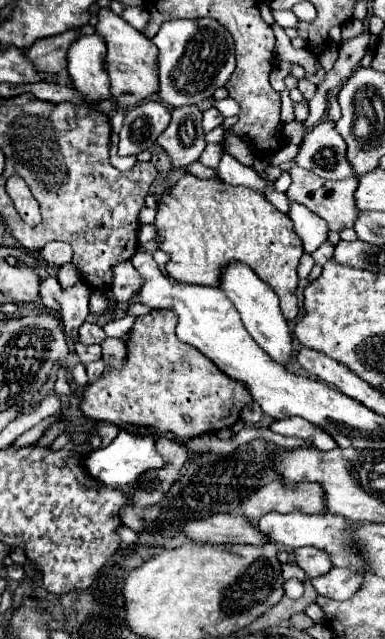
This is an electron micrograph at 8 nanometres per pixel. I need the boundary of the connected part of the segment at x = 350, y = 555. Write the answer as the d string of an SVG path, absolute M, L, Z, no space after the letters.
M268 512L266 516L262 516L262 520L258 520L256 526L260 528L262 534L266 534L276 544L284 544L284 546L290 546L290 548L314 546L314 548L330 552L334 566L366 572L364 560L356 554L356 550L350 546L350 540L346 536L346 530L350 530L352 526L342 516L336 516L336 514L302 514L302 512L292 512L292 514Z

